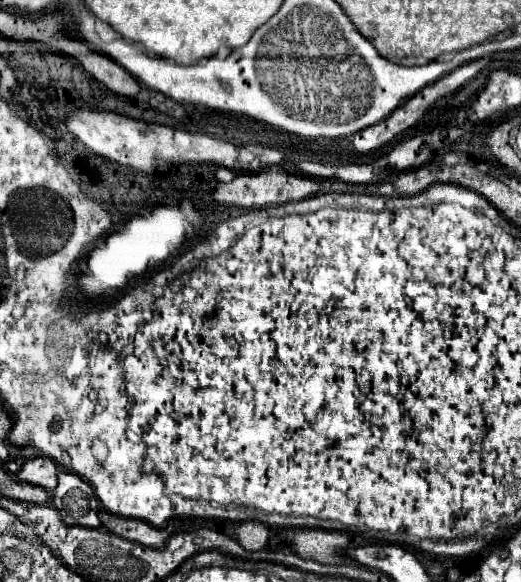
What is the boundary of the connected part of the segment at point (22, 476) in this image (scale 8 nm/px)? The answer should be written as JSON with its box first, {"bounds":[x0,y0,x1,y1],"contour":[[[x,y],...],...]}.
{"bounds":[17,457,57,493],"contour":[[[35,457],[23,463],[23,467],[17,471],[17,479],[39,485],[53,493],[57,485],[57,465],[49,457]]]}

